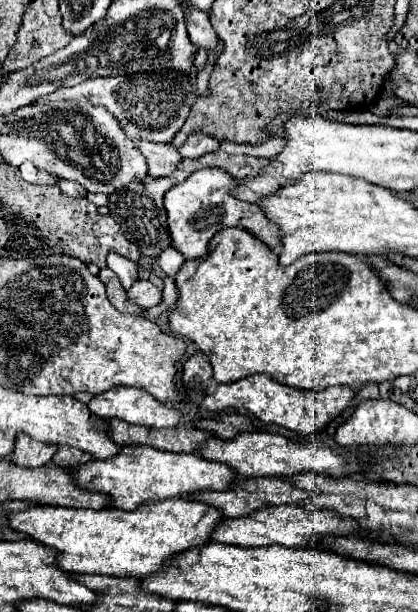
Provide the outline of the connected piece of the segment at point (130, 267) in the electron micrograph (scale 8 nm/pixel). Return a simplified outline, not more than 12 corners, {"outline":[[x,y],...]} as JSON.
{"outline":[[108,256],[108,268],[118,274],[124,290],[138,280],[136,262]]}

